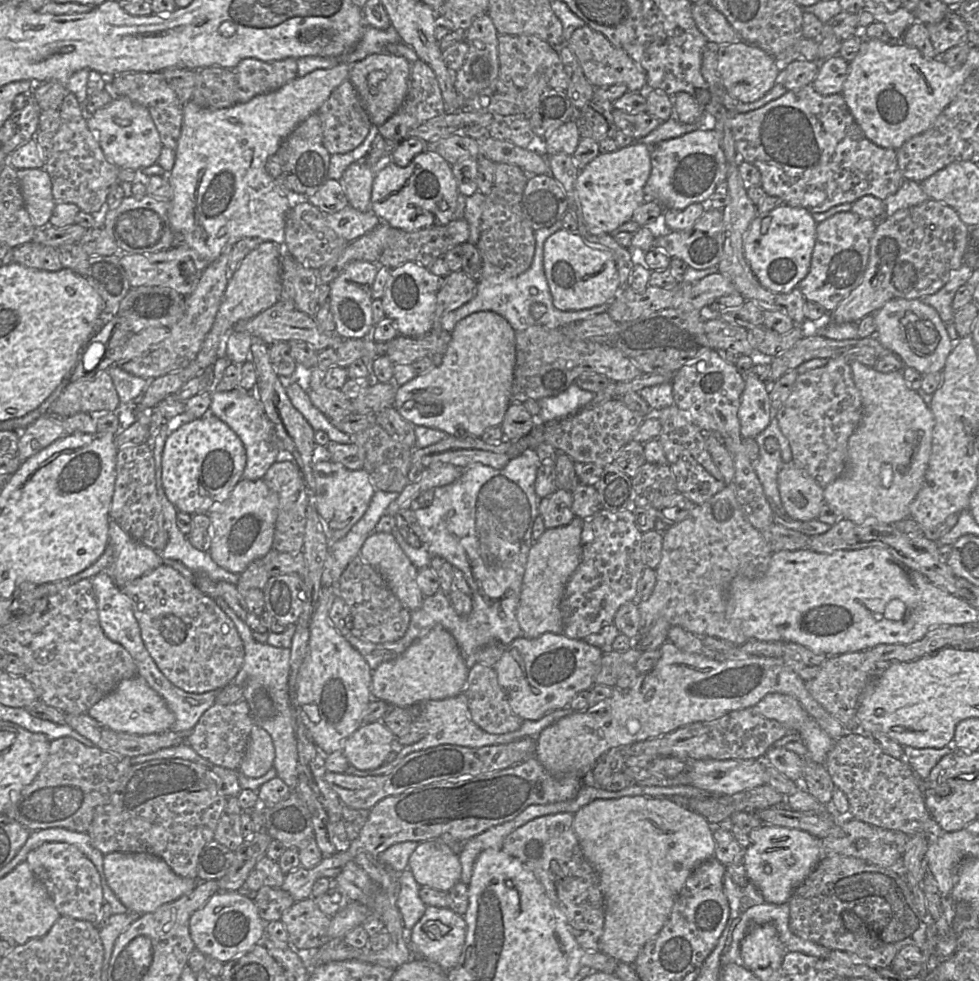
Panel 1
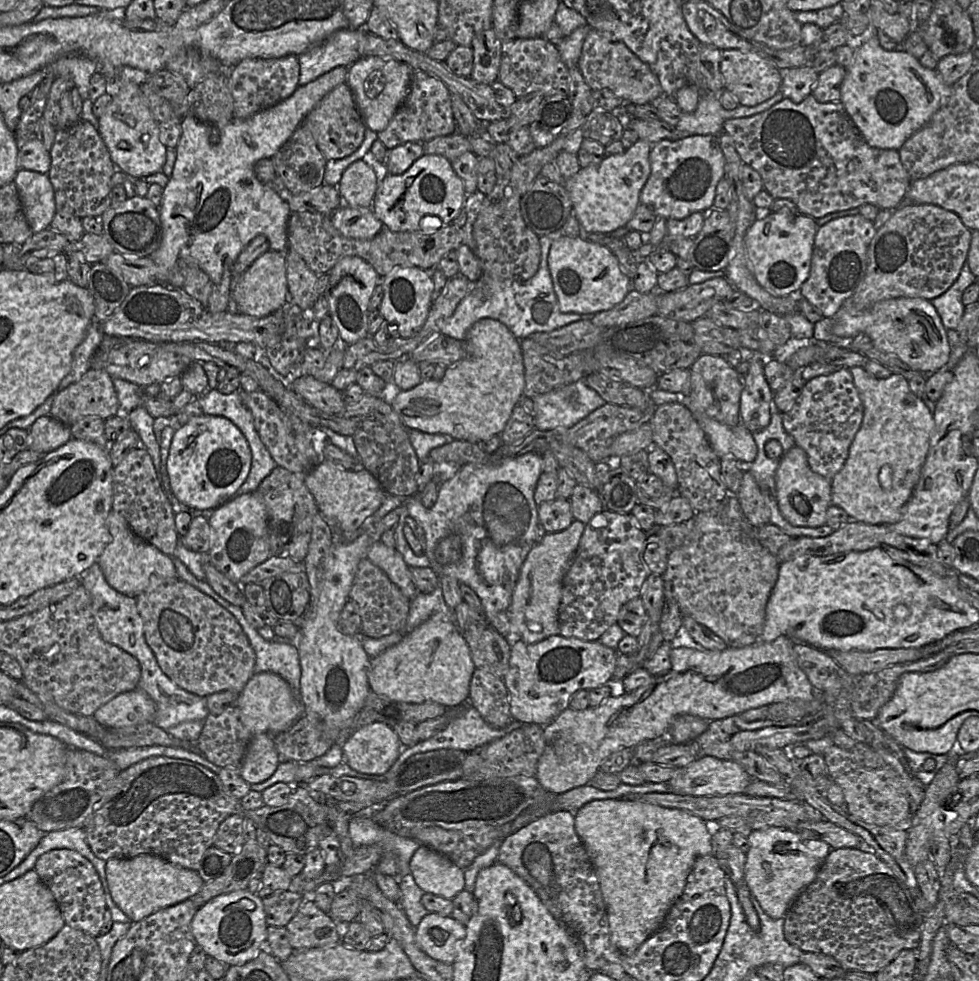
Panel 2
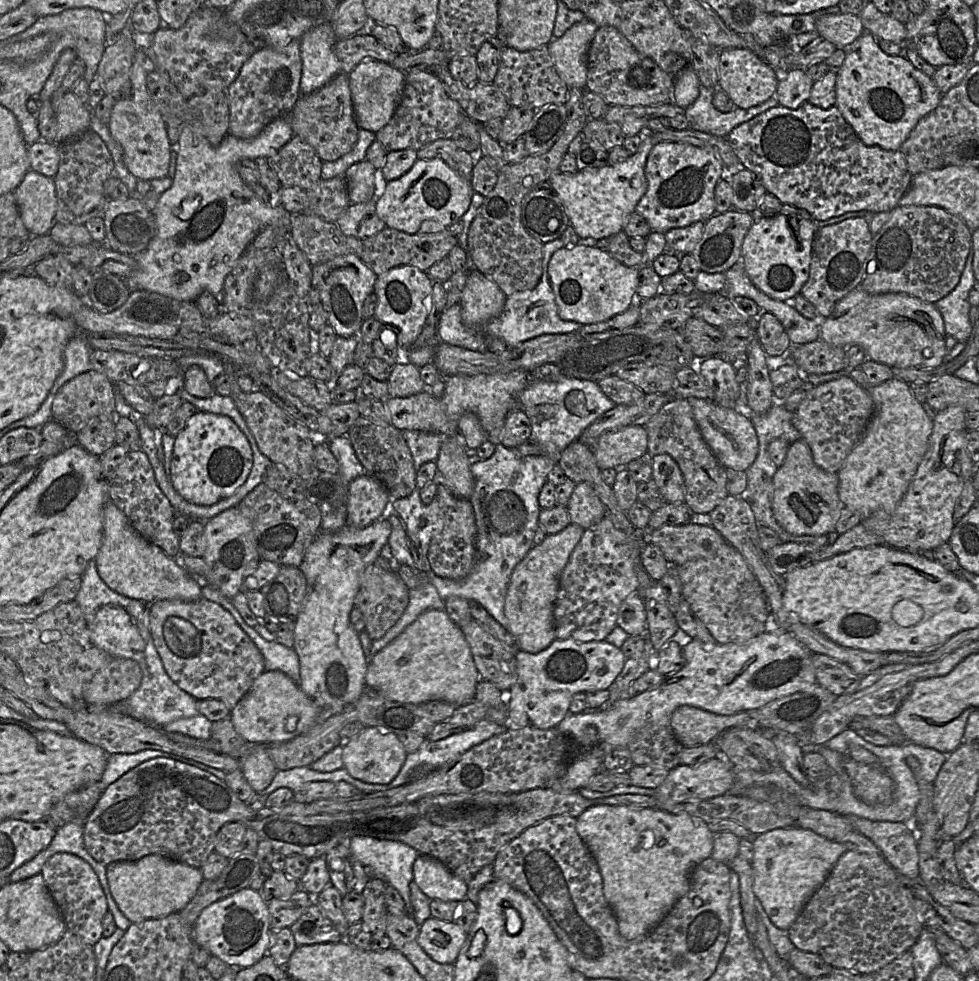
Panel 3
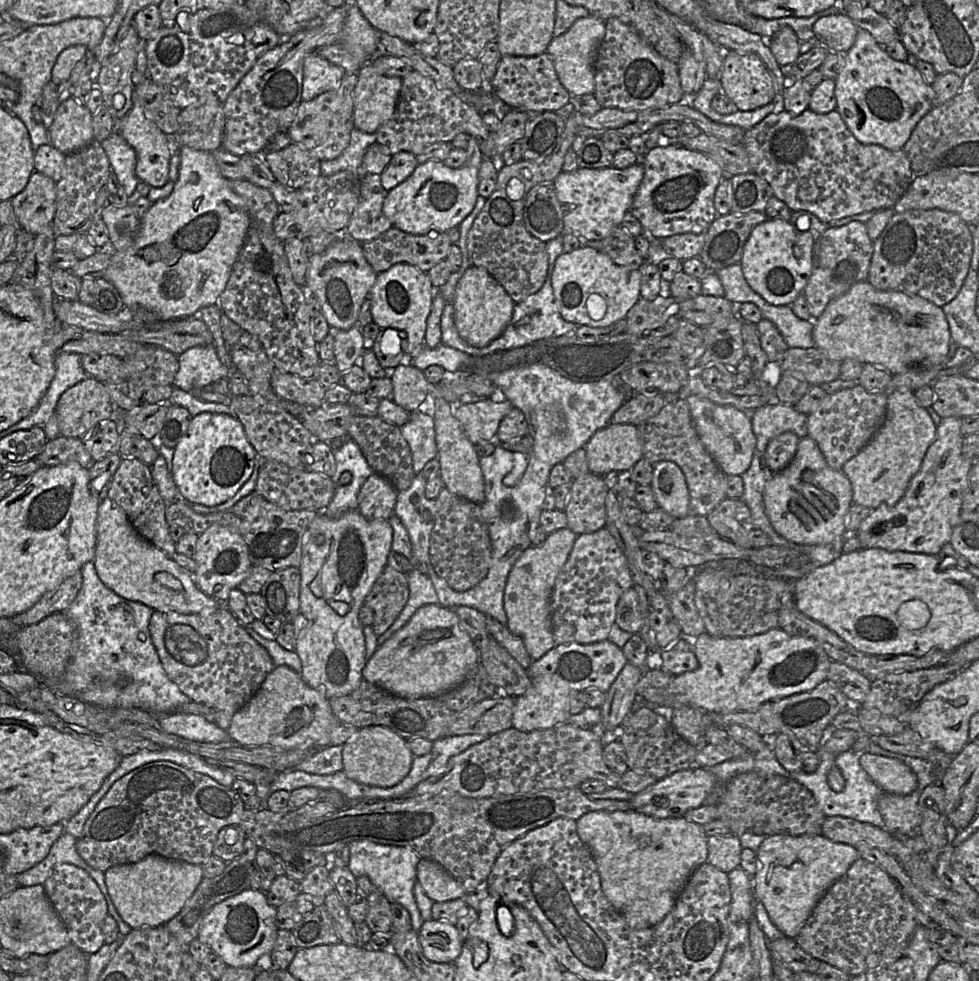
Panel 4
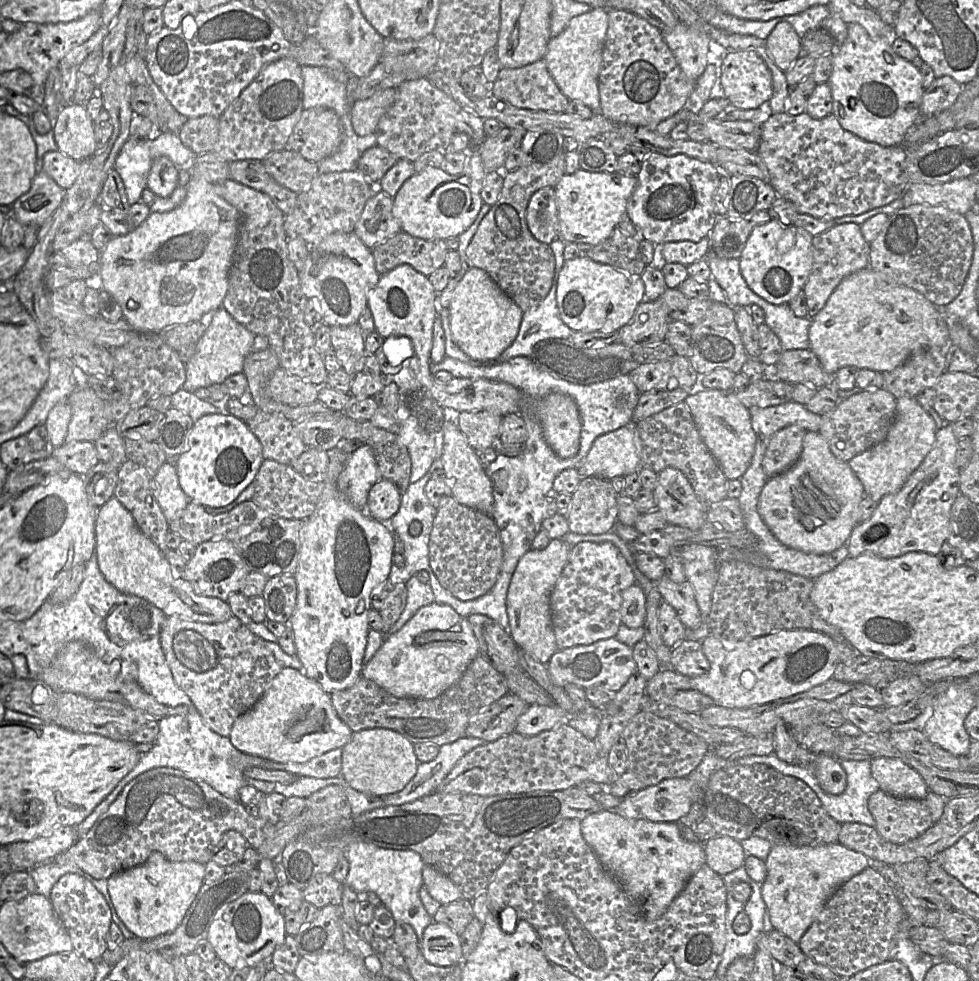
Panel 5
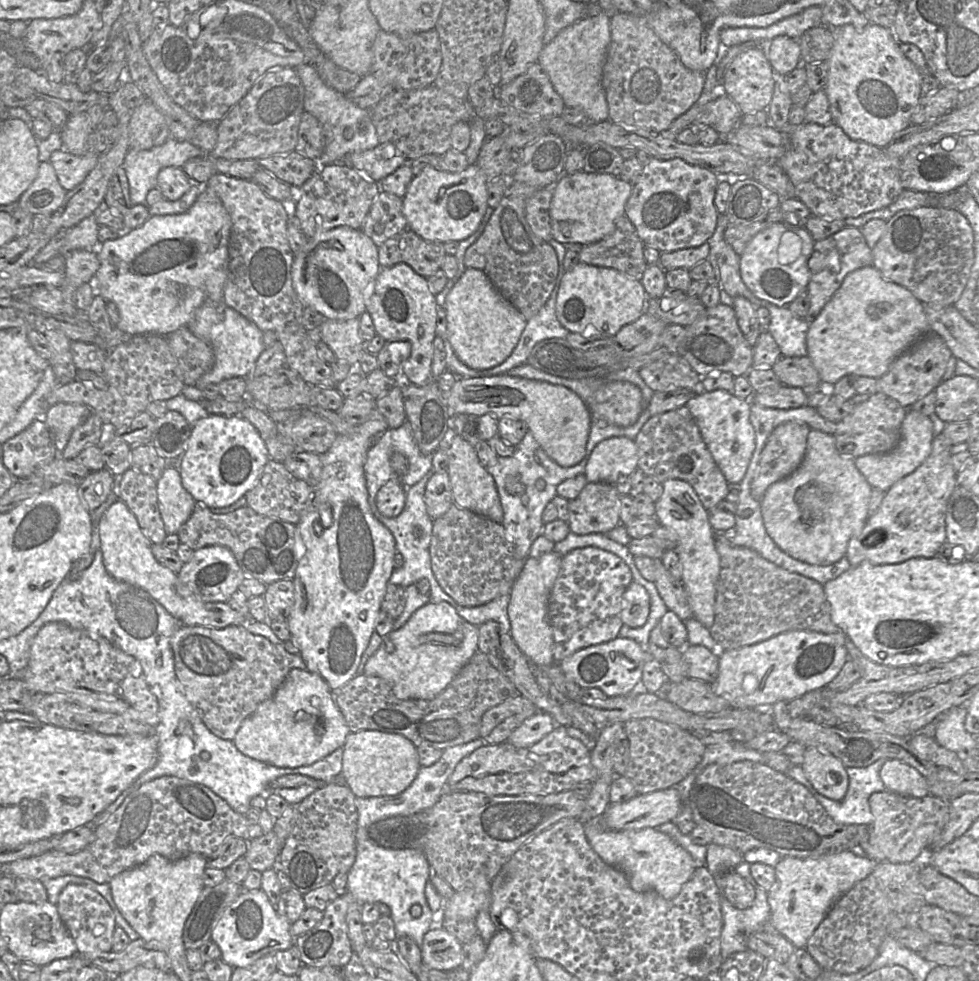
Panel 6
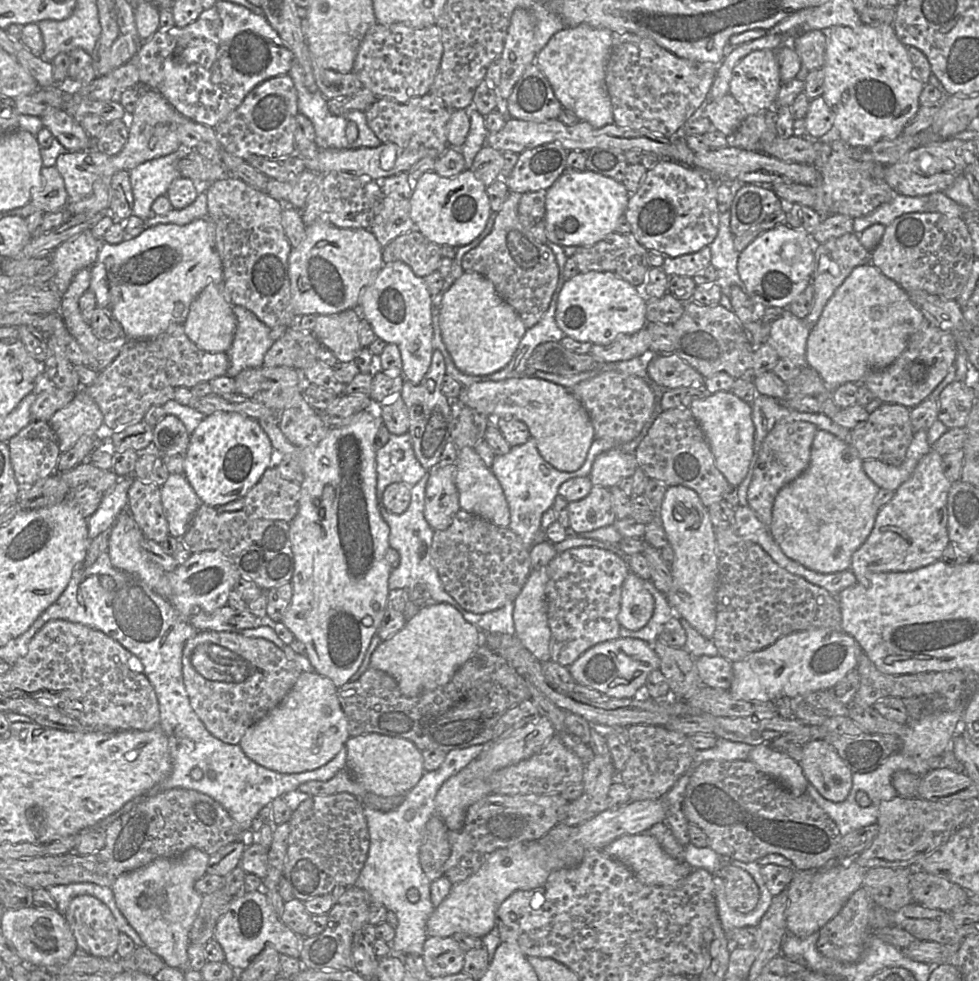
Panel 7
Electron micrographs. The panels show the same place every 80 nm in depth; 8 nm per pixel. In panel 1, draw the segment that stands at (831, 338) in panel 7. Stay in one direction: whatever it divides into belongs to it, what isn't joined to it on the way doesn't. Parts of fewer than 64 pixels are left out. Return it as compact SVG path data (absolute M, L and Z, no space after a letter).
M895 298L874 314L874 320L876 339L884 348L896 354L904 366L915 369L921 375L942 372L954 343L933 307L919 299Z

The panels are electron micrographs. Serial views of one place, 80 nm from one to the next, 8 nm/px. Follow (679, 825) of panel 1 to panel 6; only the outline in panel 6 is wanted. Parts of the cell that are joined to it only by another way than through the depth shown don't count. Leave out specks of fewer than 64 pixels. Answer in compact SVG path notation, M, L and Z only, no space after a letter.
M599 816L584 823L584 832L597 855L606 864L621 869L636 892L653 890L665 899L672 899L697 868L690 853L657 828L610 830L603 826L602 817Z

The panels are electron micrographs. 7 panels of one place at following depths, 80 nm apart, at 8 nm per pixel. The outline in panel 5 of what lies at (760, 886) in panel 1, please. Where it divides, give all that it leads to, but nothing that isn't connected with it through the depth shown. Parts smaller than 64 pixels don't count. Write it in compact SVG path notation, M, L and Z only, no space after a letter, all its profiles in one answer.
M838 842L815 847L773 845L764 862L767 873L761 884L761 895L767 908L769 922L774 930L796 944L834 892L869 867L867 856Z

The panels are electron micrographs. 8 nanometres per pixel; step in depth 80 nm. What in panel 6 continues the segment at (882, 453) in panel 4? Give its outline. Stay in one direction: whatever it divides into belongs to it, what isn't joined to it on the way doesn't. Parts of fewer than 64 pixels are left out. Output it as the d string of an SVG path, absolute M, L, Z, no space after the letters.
M907 410L901 426L901 438L897 447L885 454L867 454L857 457L854 462L857 469L866 478L873 489L886 492L897 481L911 474L928 457L934 439L933 423L930 417L915 410Z

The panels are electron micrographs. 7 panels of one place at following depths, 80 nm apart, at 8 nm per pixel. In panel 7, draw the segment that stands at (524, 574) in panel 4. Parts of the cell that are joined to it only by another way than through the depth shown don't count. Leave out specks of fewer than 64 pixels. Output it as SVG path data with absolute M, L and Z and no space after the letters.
M547 567L531 570L514 600L515 636L541 663L550 657L551 631L547 617Z

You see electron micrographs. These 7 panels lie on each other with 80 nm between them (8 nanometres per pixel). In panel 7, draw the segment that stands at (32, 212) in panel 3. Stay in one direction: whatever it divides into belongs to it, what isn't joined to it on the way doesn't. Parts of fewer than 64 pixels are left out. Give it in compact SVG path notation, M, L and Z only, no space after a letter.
M55 166L41 169L42 187L31 198L30 203L43 213L56 212L66 207L69 196L63 177Z

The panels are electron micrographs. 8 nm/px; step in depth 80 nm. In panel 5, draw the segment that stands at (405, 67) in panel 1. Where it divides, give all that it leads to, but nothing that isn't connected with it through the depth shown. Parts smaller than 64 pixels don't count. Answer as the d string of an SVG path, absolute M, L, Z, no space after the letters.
M387 88L377 91L367 99L354 100L351 121L354 131L365 136L376 131L381 117L387 112L396 98L396 89Z

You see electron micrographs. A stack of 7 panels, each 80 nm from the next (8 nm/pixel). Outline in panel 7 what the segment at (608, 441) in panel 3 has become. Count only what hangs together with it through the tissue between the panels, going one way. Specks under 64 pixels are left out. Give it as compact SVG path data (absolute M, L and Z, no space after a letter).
M616 446L595 458L589 478L593 486L610 489L623 478L632 477L638 467L635 453L622 452Z

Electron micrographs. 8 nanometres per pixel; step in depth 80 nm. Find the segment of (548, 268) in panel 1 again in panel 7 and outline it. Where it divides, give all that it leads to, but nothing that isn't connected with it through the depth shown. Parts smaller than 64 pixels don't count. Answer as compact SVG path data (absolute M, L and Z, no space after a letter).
M589 271L566 280L558 297L555 320L566 336L593 345L608 345L620 334L634 334L644 328L646 297L611 272Z

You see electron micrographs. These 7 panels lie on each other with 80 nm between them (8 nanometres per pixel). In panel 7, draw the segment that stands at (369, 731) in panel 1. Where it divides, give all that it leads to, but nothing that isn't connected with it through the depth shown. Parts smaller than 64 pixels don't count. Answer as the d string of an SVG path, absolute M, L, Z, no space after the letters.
M368 733L350 736L345 747L346 769L367 791L381 797L405 795L425 772L421 751L405 738Z

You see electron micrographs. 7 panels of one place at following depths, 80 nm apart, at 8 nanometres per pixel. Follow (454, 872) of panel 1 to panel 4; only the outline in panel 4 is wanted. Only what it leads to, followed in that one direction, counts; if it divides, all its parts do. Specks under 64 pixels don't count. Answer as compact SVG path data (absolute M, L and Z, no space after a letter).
M421 858L416 867L417 881L434 902L464 898L464 886L437 862Z

